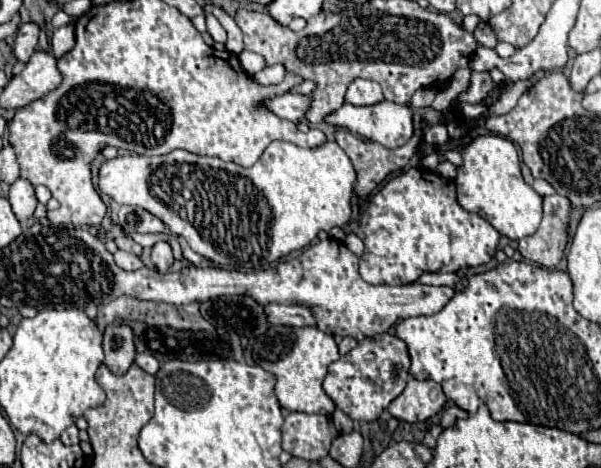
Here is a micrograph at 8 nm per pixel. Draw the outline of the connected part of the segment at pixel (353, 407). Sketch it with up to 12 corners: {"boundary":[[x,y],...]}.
{"boundary":[[394,333],[328,367],[324,391],[374,421],[404,391],[410,355]]}

